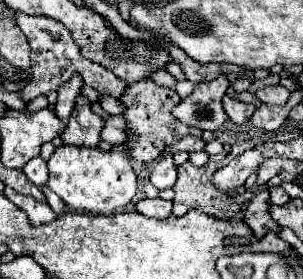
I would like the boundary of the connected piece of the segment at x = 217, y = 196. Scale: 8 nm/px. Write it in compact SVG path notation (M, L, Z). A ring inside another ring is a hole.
M192 162L178 166L178 180L172 188L174 216L184 216L192 208L198 208L216 218L232 218L236 212L240 212L238 200L226 196L214 186L212 176L218 168L218 162L208 162L202 168L196 168Z

